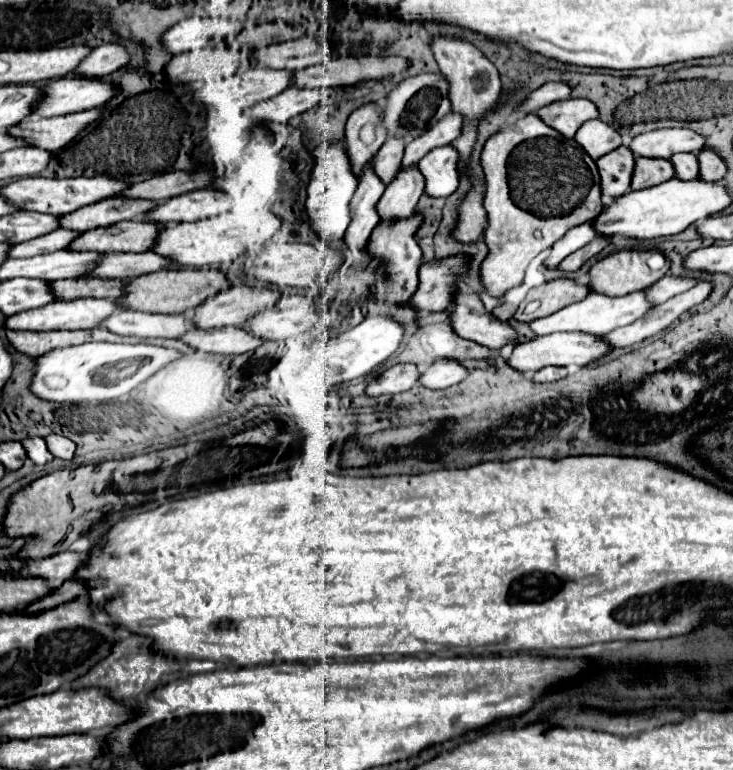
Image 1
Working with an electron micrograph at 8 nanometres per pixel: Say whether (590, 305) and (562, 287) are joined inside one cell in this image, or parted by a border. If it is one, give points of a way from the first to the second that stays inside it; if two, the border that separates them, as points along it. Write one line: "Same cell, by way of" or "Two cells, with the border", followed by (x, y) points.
Two cells, with the border (530, 323), (533, 320), (550, 316), (571, 305), (573, 302), (583, 300), (590, 291)

